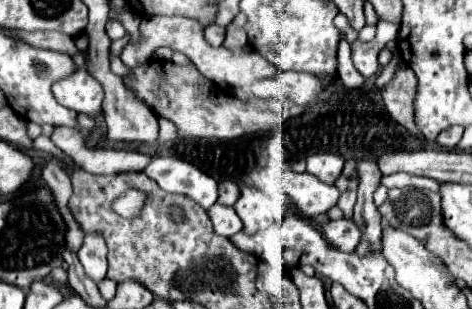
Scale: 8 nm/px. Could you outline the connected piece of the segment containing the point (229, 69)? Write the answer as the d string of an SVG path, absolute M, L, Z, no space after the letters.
M143 17L141 25L139 25L139 33L141 33L141 41L127 43L119 55L127 67L137 67L137 65L149 61L149 57L153 55L153 51L156 51L157 47L170 47L172 50L186 55L202 75L217 85L227 83L231 87L241 87L241 85L251 85L251 83L265 79L265 77L275 77L275 73L279 73L277 69L273 69L275 65L271 65L259 53L243 53L243 51L229 51L225 47L211 47L203 37L201 23L195 19Z

